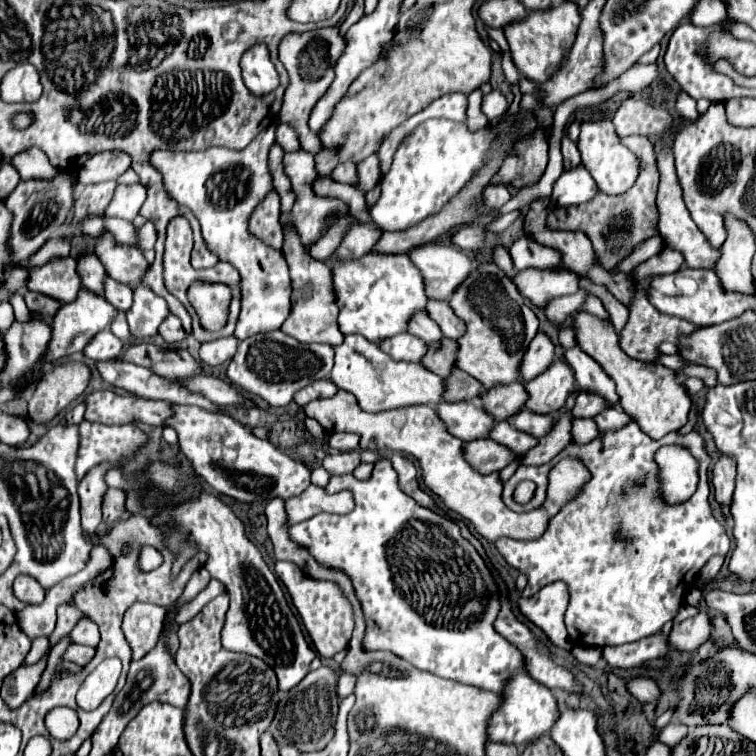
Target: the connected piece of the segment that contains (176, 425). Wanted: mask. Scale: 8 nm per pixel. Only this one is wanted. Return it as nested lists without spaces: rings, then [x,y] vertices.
[[[196,406],[172,408],[172,416],[164,426],[170,426],[178,434],[178,446],[194,472],[208,482],[218,494],[230,496],[240,502],[260,502],[272,498],[290,498],[302,494],[310,486],[310,470],[280,452],[270,440],[260,440],[252,430],[230,416],[210,414]]]

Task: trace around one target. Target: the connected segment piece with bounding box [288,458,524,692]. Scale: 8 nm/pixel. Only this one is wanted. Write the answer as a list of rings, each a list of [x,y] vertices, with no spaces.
[[[380,458],[374,466],[374,472],[368,480],[356,480],[352,474],[346,474],[346,476],[332,476],[328,486],[324,488],[326,494],[338,494],[342,490],[348,490],[354,494],[354,510],[348,512],[348,514],[328,514],[328,512],[320,512],[300,524],[294,524],[288,534],[290,534],[290,540],[296,542],[298,546],[304,546],[312,556],[314,560],[320,564],[320,566],[326,566],[326,568],[336,568],[336,570],[342,570],[350,576],[352,580],[352,586],[354,586],[354,592],[356,592],[356,598],[362,606],[362,612],[366,616],[366,634],[364,634],[364,642],[362,642],[362,648],[366,652],[376,652],[376,650],[382,650],[382,652],[392,652],[396,656],[400,656],[402,660],[410,662],[414,668],[418,670],[426,670],[430,674],[436,674],[440,678],[448,678],[448,680],[456,680],[456,682],[464,682],[464,684],[472,684],[472,686],[480,686],[484,690],[490,690],[490,692],[500,692],[506,678],[512,676],[518,668],[524,666],[522,662],[522,654],[520,650],[516,650],[516,646],[510,646],[510,642],[506,642],[500,634],[494,632],[492,624],[494,624],[494,618],[498,616],[498,610],[500,610],[500,604],[498,604],[498,588],[494,584],[494,578],[490,574],[490,570],[486,568],[484,560],[478,556],[478,552],[474,550],[474,546],[470,542],[466,542],[462,536],[460,536],[460,528],[444,518],[444,516],[438,516],[436,512],[428,510],[428,508],[422,508],[420,504],[416,504],[412,498],[408,498],[400,488],[398,488],[398,476],[396,476],[396,470],[392,468],[392,464],[386,460],[386,458]]]

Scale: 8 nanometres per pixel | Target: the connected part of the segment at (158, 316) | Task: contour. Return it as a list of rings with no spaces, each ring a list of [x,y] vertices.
[[[140,284],[134,288],[132,308],[126,312],[130,334],[134,338],[150,338],[158,334],[160,322],[168,316],[168,306],[164,298],[156,296],[148,286]]]

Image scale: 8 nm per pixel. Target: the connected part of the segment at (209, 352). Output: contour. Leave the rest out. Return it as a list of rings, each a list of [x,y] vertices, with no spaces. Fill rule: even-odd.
[[[234,336],[204,342],[200,346],[200,360],[208,366],[220,366],[222,362],[226,362],[234,356],[236,346],[238,346],[238,340]]]

